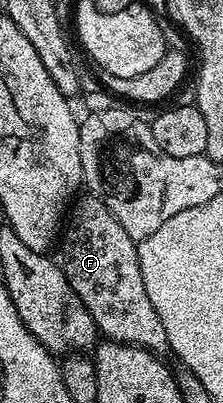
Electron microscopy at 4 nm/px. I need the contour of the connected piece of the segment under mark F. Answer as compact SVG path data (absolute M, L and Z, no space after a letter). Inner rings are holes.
M93 195L85 196L79 196L69 206L68 220L60 237L60 249L62 245L60 264L72 291L76 291L88 315L92 315L103 338L119 341L125 345L134 345L137 349L147 349L149 353L165 354L168 346L164 323L160 323L160 315L156 315L156 307L152 307L152 299L148 299L148 291L144 287L144 275L140 271L136 242L128 235L128 231L124 231L124 227L120 227L112 211L108 211L108 207L100 198Z

